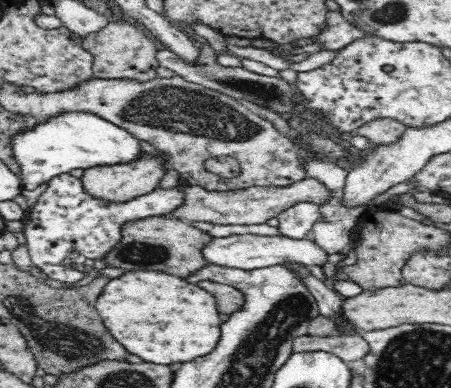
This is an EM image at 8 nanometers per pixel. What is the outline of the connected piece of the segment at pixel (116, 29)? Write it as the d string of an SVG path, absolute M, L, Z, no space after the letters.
M110 20L106 28L100 32L88 34L82 42L82 46L94 56L94 78L104 78L104 80L114 80L114 78L130 78L138 82L148 82L154 80L158 74L156 70L160 68L160 62L156 58L158 48L154 46L152 40L148 40L142 30L138 30L132 24L124 24L124 20Z

